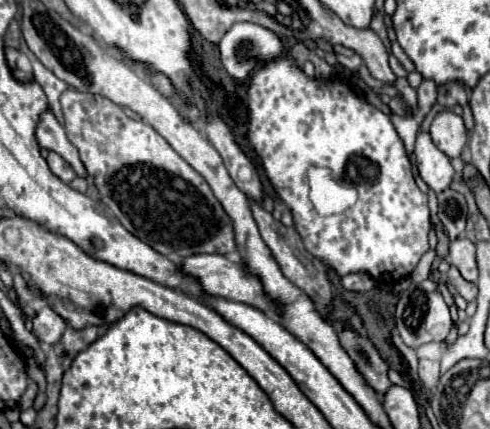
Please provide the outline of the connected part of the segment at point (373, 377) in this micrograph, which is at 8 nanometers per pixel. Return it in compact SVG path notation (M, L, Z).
M335 330L335 332L339 336L341 346L353 358L357 370L383 396L387 386L391 386L391 382L387 378L389 366L383 362L377 348L367 338L355 338L355 334L351 334L351 330L343 330L343 334L339 334L339 330Z

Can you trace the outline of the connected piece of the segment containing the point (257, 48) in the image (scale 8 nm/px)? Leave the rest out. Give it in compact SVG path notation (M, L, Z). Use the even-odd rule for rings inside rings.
M239 22L223 36L219 50L225 70L243 82L249 78L255 66L281 56L283 44L269 28L251 22Z

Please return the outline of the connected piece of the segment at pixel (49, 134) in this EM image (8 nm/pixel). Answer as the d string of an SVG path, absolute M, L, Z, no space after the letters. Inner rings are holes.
M47 108L41 116L39 116L39 124L35 128L35 140L41 148L47 148L47 150L55 150L57 154L61 154L71 166L73 170L77 172L77 176L83 176L87 178L87 172L85 172L85 166L83 162L79 160L79 152L75 150L75 146L69 142L69 138L65 136L65 130L63 126L57 122L57 118L53 116L51 108Z

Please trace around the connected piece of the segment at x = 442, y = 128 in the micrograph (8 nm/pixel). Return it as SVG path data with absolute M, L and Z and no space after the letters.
M451 110L439 112L433 118L429 132L431 132L435 146L441 152L445 152L449 158L457 158L469 140L463 118Z

